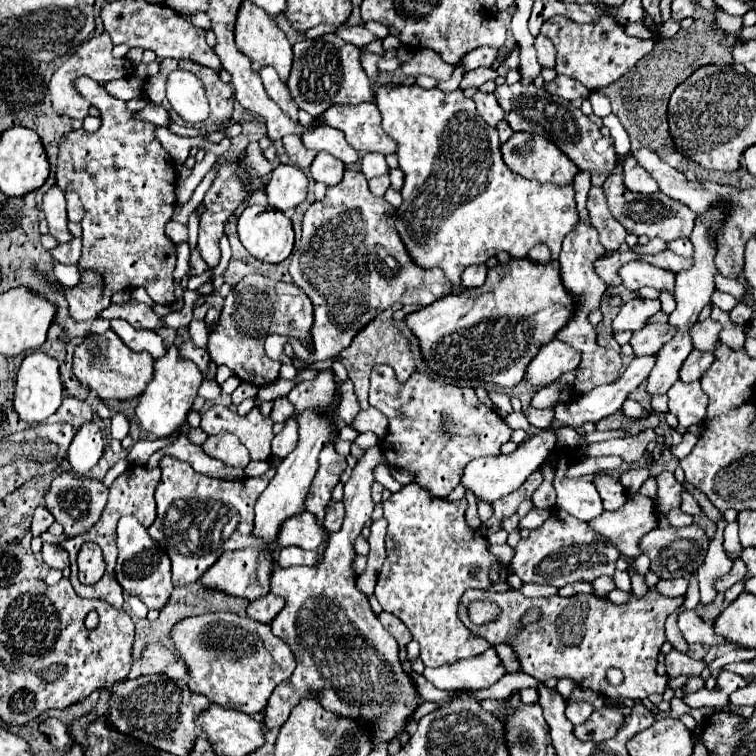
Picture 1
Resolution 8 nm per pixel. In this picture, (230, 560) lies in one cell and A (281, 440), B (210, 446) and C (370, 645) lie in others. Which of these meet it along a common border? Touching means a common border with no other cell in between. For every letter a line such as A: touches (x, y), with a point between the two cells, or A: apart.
A: apart
B: apart
C: touches (270, 578)

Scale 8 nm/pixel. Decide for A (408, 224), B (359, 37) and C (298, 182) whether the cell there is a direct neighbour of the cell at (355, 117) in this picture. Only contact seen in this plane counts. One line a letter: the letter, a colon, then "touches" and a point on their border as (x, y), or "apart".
A: touches (383, 127)
B: apart
C: apart

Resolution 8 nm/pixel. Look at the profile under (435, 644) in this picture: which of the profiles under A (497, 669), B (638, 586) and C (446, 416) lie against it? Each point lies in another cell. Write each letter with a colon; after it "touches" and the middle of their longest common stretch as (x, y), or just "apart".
A: touches (458, 660)
B: apart
C: touches (422, 487)

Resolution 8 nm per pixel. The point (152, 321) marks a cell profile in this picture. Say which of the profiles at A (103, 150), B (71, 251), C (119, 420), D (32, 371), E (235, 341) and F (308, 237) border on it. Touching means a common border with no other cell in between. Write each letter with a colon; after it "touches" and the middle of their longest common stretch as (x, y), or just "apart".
A: touches (103, 308)
B: apart
C: apart
D: apart
E: apart
F: apart

